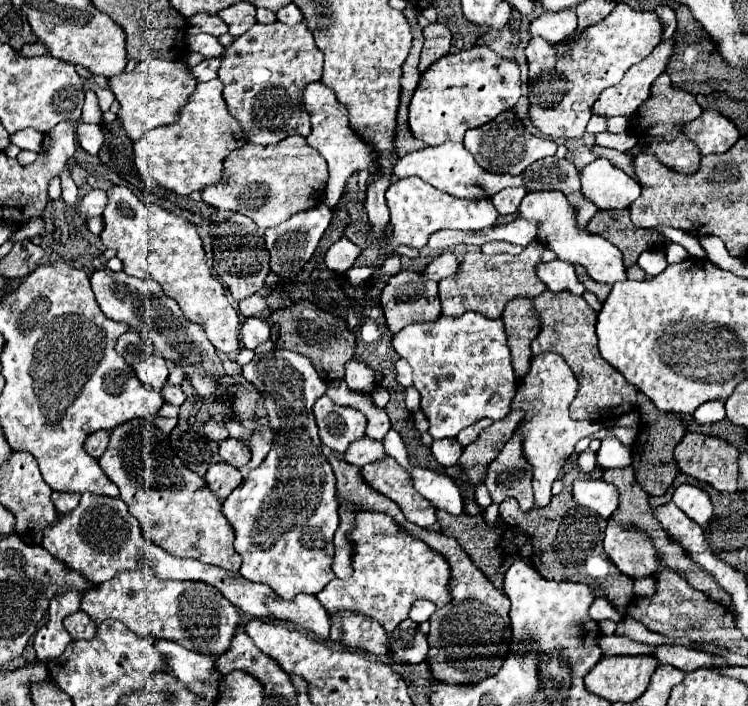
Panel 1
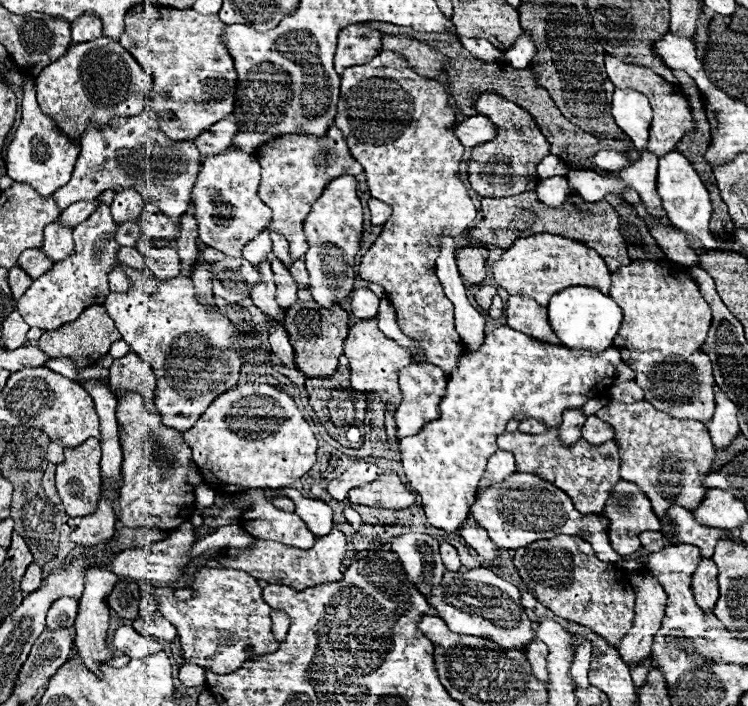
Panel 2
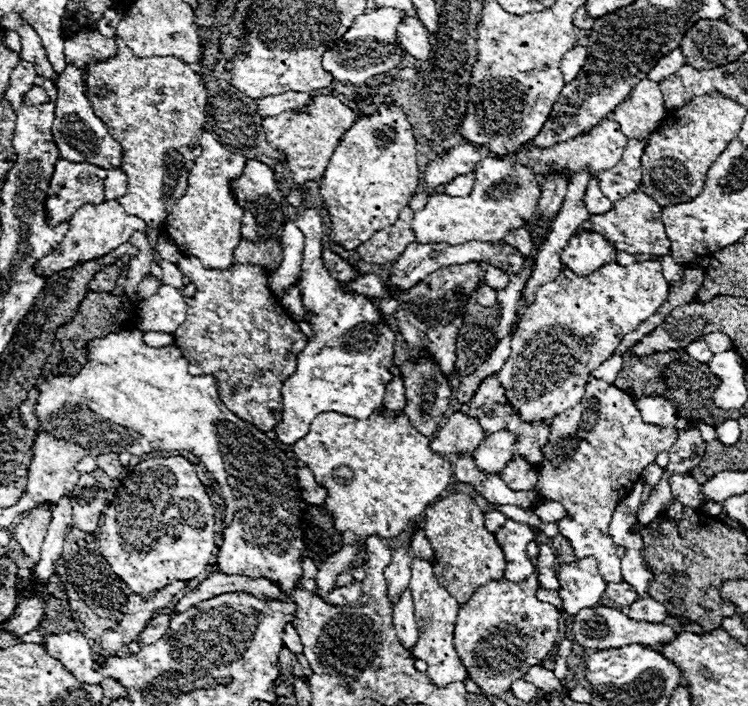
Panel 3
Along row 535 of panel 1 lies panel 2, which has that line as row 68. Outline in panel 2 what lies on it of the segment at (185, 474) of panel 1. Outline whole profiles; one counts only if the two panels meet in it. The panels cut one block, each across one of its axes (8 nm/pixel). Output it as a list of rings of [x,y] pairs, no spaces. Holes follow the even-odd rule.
[[[150,2],[132,8],[126,18],[126,28],[120,44],[152,74],[154,88],[148,96],[148,106],[158,116],[160,130],[172,140],[194,140],[200,132],[208,130],[218,120],[232,114],[236,92],[236,70],[228,50],[222,42],[224,22],[214,14],[198,14],[194,10],[176,10],[168,6],[154,6]]]

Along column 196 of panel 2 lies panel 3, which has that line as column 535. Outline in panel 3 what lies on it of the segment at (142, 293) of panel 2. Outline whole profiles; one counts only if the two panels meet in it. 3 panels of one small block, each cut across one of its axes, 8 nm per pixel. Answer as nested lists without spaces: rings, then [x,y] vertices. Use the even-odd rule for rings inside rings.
[[[646,260],[646,262],[638,262],[638,264],[632,264],[632,266],[620,266],[620,264],[606,264],[602,268],[598,268],[598,272],[592,272],[588,278],[580,278],[580,276],[574,276],[574,272],[570,270],[562,270],[560,276],[548,284],[542,284],[536,292],[536,300],[534,304],[530,304],[528,308],[522,308],[522,316],[520,316],[520,326],[518,330],[514,332],[512,336],[512,354],[510,358],[504,362],[504,366],[496,372],[496,378],[500,380],[500,384],[504,386],[506,390],[506,396],[510,400],[510,404],[514,406],[514,410],[522,416],[522,420],[526,422],[538,422],[538,420],[552,420],[556,414],[564,412],[566,408],[572,408],[574,404],[580,404],[582,402],[582,396],[584,396],[584,388],[588,384],[588,376],[592,370],[596,370],[604,360],[608,360],[610,356],[614,356],[620,340],[628,334],[628,332],[634,332],[648,316],[652,316],[668,298],[668,282],[664,280],[662,276],[662,270],[660,270],[660,262],[654,262],[654,260]]]

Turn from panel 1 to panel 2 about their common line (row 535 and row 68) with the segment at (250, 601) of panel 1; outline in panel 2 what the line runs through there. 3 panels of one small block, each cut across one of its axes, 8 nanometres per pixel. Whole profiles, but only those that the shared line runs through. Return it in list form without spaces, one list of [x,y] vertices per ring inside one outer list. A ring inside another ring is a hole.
[[[100,36],[92,42],[74,44],[68,52],[46,66],[36,78],[36,96],[40,110],[50,116],[58,130],[72,142],[82,140],[88,124],[108,126],[112,118],[136,116],[146,108],[146,98],[152,90],[152,76],[118,42]]]

